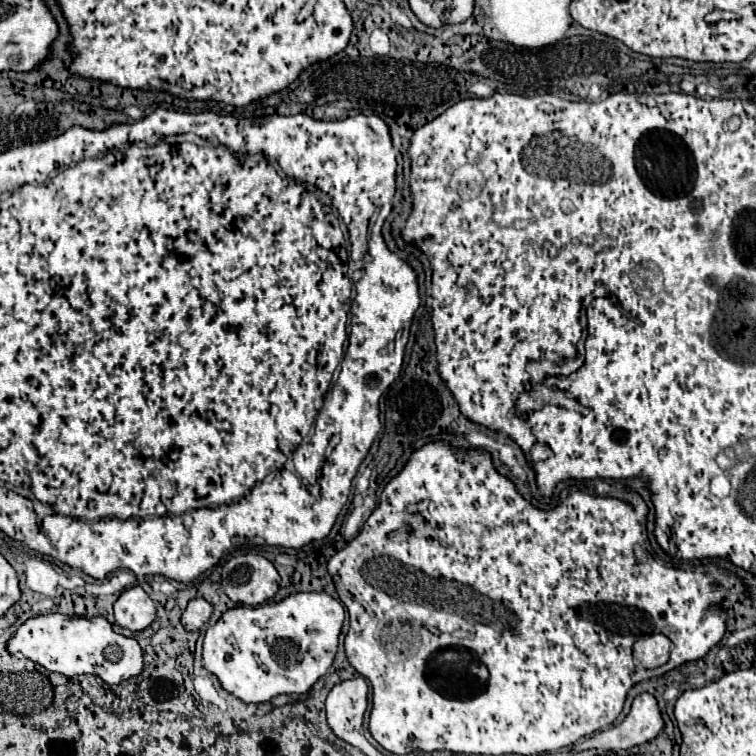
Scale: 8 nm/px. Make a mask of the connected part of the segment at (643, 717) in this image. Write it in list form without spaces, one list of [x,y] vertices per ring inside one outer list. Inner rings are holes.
[[[642,693],[634,699],[632,711],[620,725],[596,733],[594,737],[586,739],[584,745],[586,749],[608,749],[608,751],[632,749],[636,745],[656,739],[664,731],[664,727],[666,723],[662,719],[658,701],[650,693]]]

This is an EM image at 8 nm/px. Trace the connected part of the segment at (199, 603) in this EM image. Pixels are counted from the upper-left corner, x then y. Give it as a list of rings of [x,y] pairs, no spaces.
[[[192,599],[182,613],[182,625],[186,631],[202,629],[212,615],[212,605],[206,599]]]

